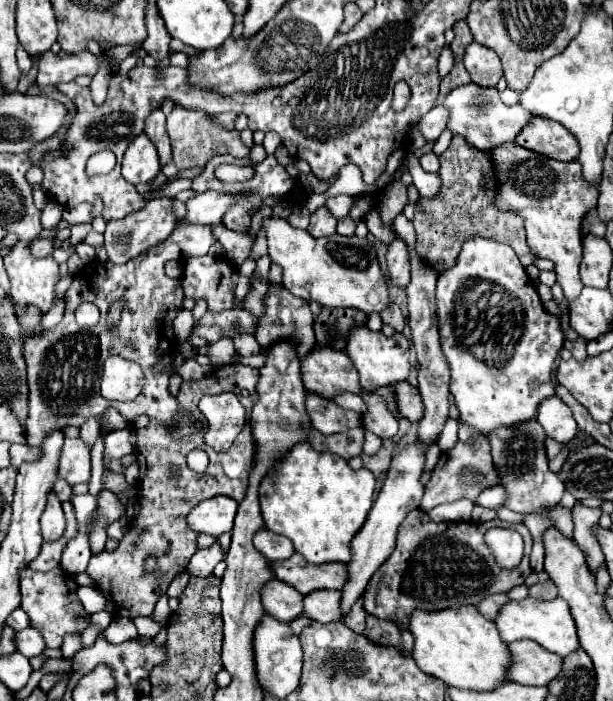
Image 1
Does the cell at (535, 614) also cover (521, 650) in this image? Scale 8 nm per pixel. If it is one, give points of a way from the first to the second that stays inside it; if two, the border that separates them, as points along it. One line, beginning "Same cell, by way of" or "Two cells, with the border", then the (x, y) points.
Two cells, with the border (509, 644), (529, 639), (536, 641), (544, 649), (557, 653), (563, 658)

